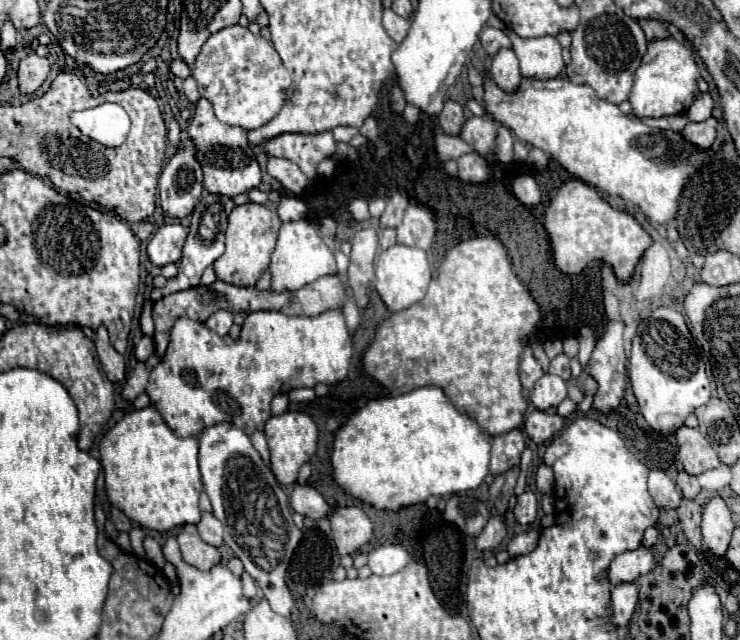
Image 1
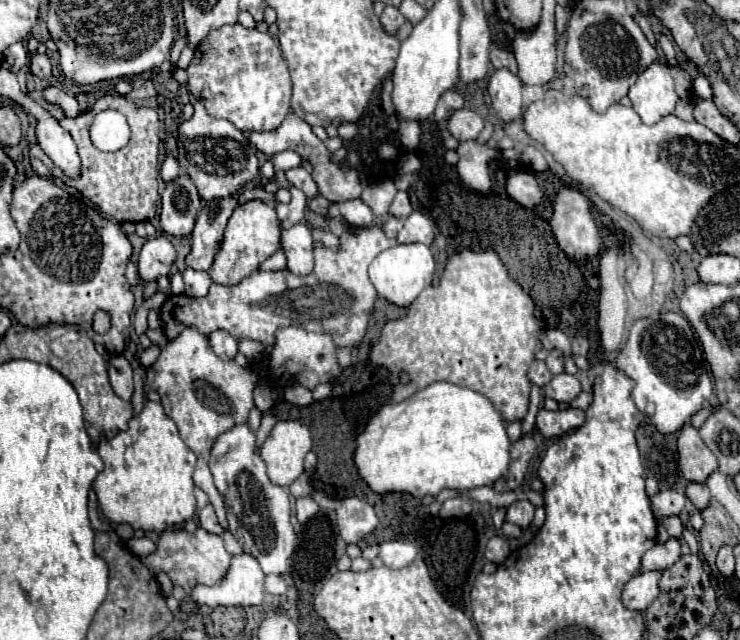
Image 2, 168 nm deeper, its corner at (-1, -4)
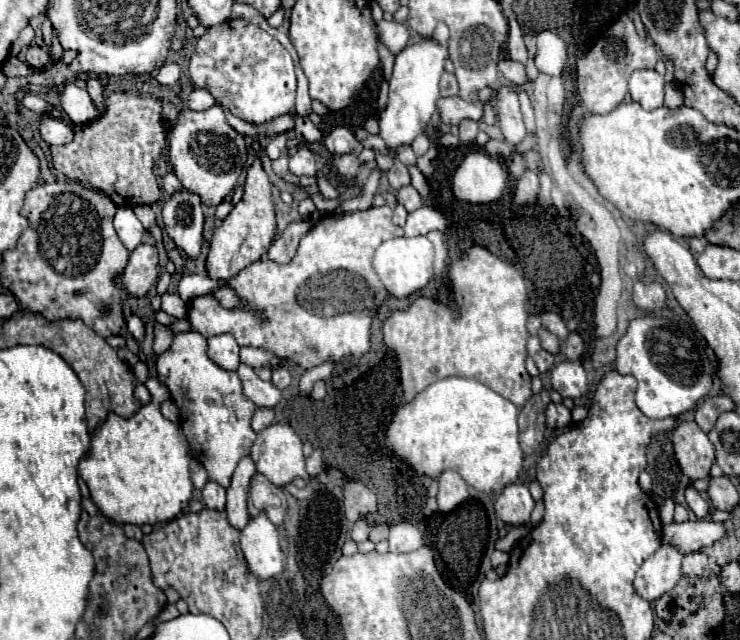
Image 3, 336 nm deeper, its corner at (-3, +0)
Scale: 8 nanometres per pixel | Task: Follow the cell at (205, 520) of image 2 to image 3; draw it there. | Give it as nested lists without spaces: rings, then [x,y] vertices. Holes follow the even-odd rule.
[[[208,482],[206,488],[202,490],[202,498],[204,498],[206,508],[222,512],[226,504],[226,490],[222,486],[216,486],[216,482]]]

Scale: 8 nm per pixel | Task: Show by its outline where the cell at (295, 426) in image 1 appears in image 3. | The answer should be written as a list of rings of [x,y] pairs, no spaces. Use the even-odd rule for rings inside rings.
[[[270,424],[258,432],[250,454],[256,462],[256,470],[276,486],[290,484],[298,476],[308,480],[302,440],[290,424]]]

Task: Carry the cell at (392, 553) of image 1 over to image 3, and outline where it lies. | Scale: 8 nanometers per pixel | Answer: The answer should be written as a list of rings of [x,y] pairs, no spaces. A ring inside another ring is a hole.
[[[406,522],[390,528],[388,542],[390,542],[390,552],[394,554],[408,554],[408,552],[418,550],[424,544],[418,528]]]

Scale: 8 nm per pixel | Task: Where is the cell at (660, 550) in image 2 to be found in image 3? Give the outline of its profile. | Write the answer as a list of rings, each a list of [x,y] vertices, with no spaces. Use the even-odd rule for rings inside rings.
[[[696,520],[696,522],[672,522],[664,526],[664,542],[674,546],[680,554],[690,554],[704,546],[710,546],[724,534],[722,522]]]

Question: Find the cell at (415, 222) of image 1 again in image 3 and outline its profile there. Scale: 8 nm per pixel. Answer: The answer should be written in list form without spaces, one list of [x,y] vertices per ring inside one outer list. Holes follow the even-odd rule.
[[[422,206],[408,214],[408,220],[404,226],[404,236],[420,236],[420,234],[428,234],[432,230],[444,230],[444,228],[446,228],[444,216],[440,216],[430,206]]]

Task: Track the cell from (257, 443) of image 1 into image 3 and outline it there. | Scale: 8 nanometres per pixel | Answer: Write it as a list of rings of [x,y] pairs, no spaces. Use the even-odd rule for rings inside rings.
[[[240,364],[238,370],[236,370],[236,374],[242,380],[244,394],[258,408],[274,408],[282,400],[282,390],[274,382],[262,382],[250,366]]]

